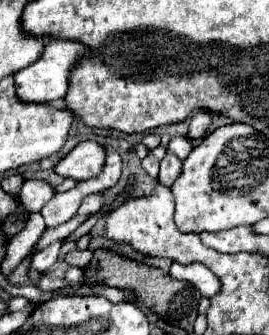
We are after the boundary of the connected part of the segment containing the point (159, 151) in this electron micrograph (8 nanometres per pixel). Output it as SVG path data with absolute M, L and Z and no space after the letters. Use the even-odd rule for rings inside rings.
M159 146L159 148L151 150L147 158L143 158L143 168L145 168L145 172L147 172L149 176L157 178L157 174L159 174L159 164L161 164L161 160L163 160L165 154L167 154L167 148Z

